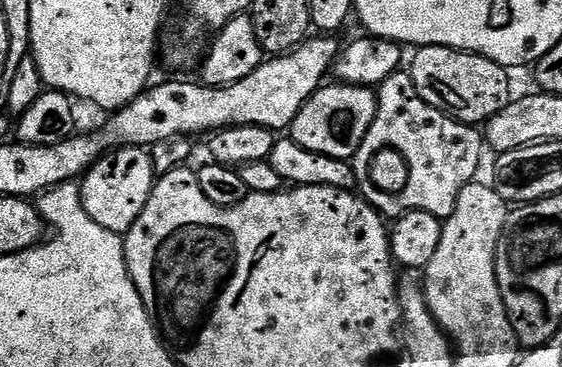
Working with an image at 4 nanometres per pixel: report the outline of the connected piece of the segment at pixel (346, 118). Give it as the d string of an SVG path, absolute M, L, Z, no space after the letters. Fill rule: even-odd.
M321 85L310 96L310 100L302 104L298 116L294 116L292 121L290 137L310 152L351 160L355 158L362 140L366 140L370 124L374 124L377 91L366 86L328 85Z

